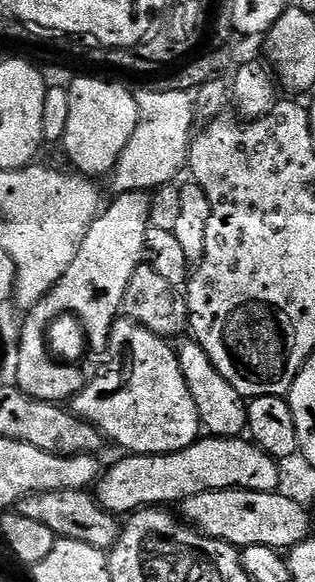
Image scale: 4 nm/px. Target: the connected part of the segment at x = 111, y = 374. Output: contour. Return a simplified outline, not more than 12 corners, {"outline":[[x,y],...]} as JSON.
{"outline":[[129,316],[73,413],[130,454],[200,437],[175,347]]}

